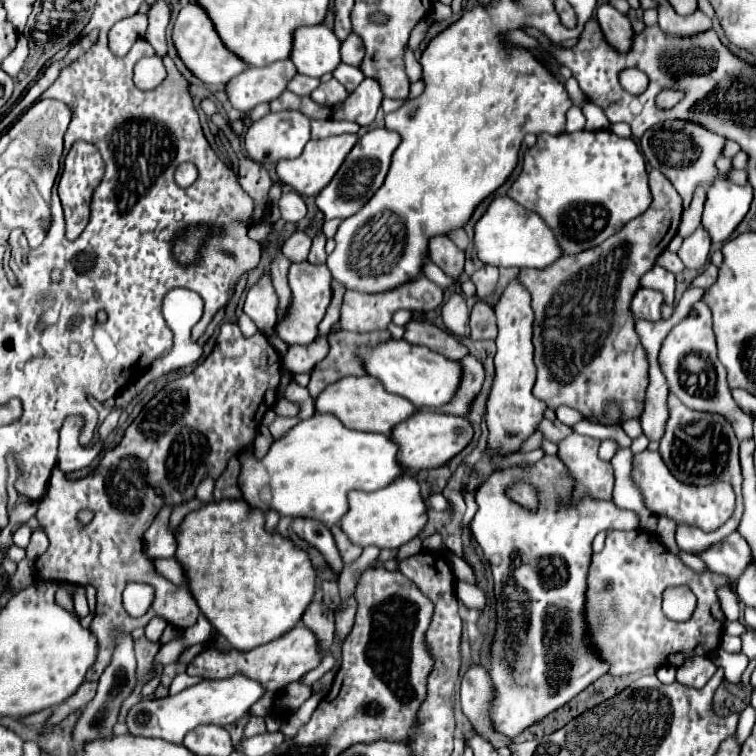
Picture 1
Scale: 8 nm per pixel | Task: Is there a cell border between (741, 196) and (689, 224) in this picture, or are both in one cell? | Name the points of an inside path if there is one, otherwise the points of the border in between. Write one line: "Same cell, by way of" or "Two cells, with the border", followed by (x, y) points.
Two cells, with the border (701, 226), (703, 206), (706, 202), (707, 197), (706, 189)

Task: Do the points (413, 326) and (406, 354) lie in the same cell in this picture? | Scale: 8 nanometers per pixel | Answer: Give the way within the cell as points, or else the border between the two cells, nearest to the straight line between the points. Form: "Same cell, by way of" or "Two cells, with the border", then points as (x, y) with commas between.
Two cells, with the border (404, 338), (408, 343), (426, 346), (428, 349), (432, 349), (432, 351), (440, 353), (440, 355), (448, 359), (461, 361)

